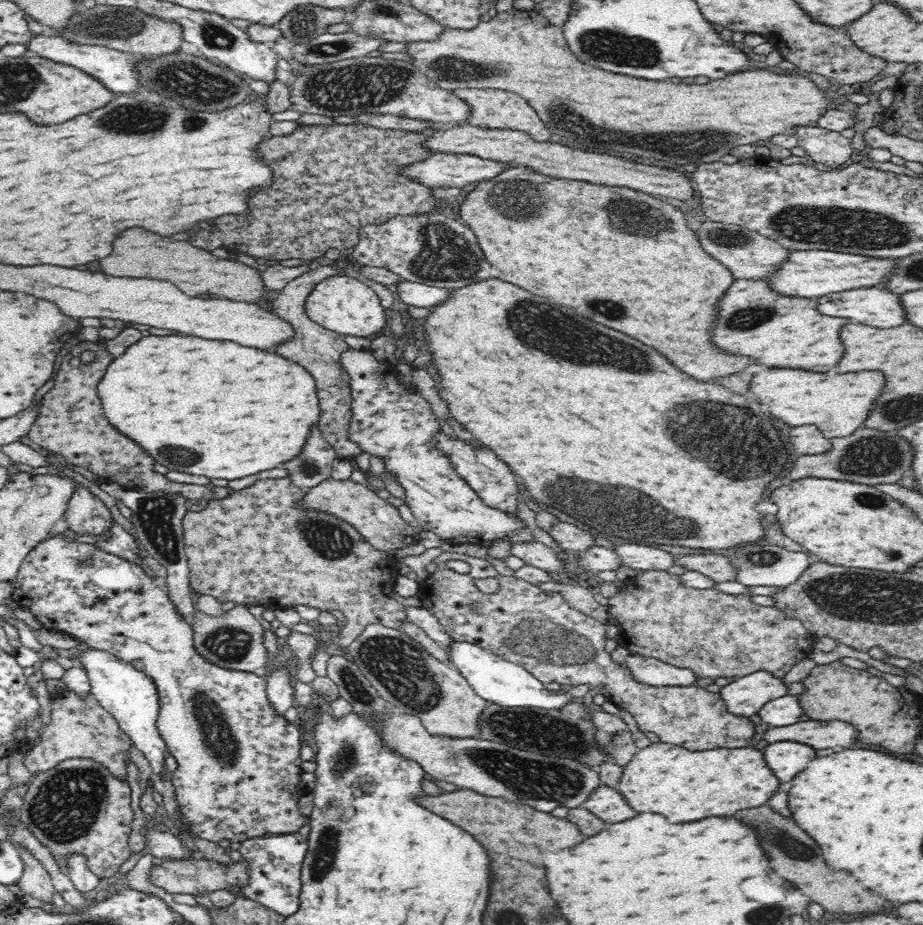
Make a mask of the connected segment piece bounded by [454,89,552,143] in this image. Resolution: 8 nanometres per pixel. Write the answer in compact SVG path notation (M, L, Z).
M464 89L454 92L458 98L465 100L472 107L472 118L468 120L482 128L510 129L527 132L538 142L548 142L552 138L546 124L540 120L536 110L524 102L520 96L510 91L496 89Z

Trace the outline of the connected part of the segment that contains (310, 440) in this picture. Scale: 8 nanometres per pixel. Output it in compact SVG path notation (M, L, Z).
M314 426L304 442L302 454L278 466L288 472L292 483L305 490L332 476L332 462L338 455L335 446L328 444L328 440L320 434L322 430Z

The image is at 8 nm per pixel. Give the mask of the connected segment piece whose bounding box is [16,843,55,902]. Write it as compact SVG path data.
M16 844L16 851L24 863L22 876L18 880L19 887L32 897L51 902L51 897L55 892L51 872L25 844Z

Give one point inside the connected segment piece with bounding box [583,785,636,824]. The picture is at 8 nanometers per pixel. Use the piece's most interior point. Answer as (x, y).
(607, 803)

